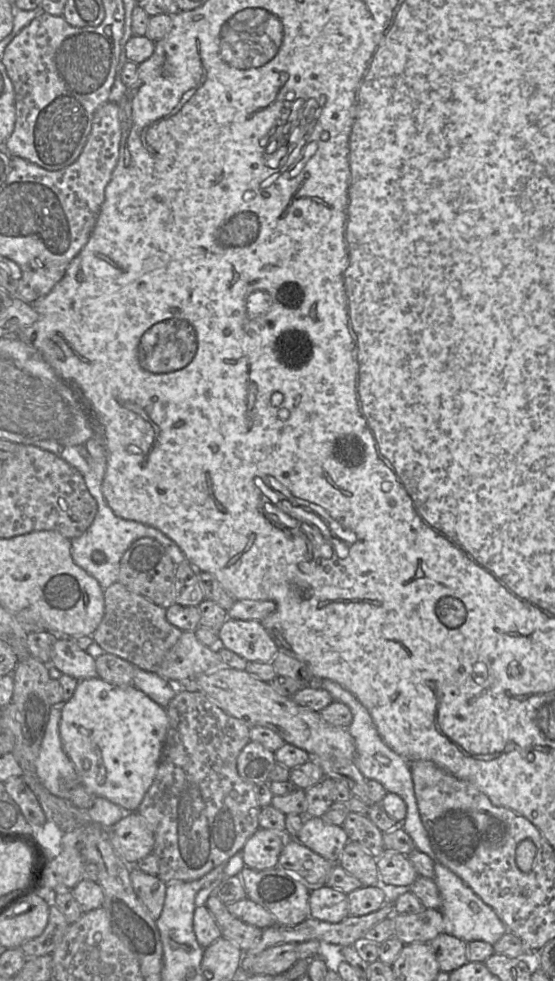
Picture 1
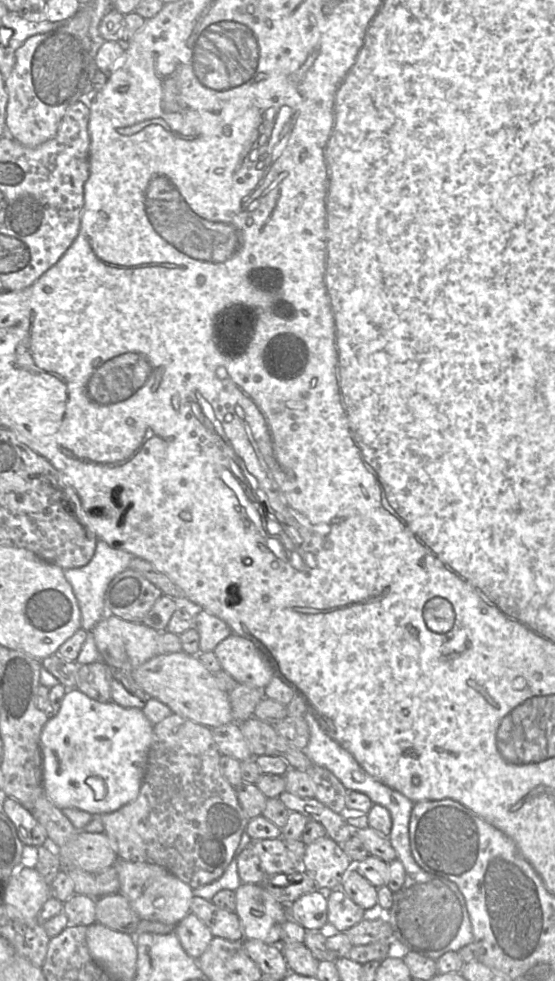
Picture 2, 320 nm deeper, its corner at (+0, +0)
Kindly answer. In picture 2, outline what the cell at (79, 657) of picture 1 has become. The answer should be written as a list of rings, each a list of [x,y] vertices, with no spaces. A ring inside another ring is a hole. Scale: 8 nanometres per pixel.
[[[103,661],[79,667],[77,687],[88,697],[102,703],[111,701],[112,668]]]

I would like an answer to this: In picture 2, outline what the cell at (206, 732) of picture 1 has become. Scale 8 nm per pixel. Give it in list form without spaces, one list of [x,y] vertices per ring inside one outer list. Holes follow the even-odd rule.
[[[175,713],[155,724],[138,797],[114,812],[99,814],[104,833],[118,858],[162,866],[193,889],[222,876],[250,819],[238,801],[235,787],[221,772],[221,755],[212,729],[205,725]]]

